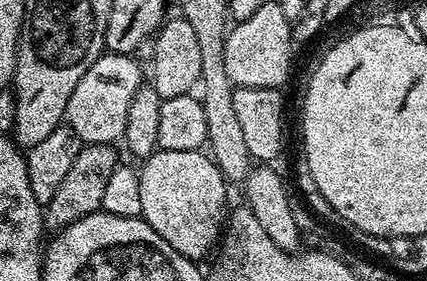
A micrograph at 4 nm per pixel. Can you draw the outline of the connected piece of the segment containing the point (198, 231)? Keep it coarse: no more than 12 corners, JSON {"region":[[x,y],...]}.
{"region":[[208,153],[140,163],[141,217],[194,260],[218,245],[227,179]]}

